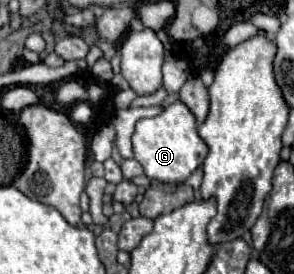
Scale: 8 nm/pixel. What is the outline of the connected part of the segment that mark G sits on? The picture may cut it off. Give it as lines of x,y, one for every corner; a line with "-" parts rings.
181,101
171,103
159,115
141,119
133,133
133,151
135,159
143,165
149,179
159,179
163,183
185,181
207,157
209,147
197,133
195,115

